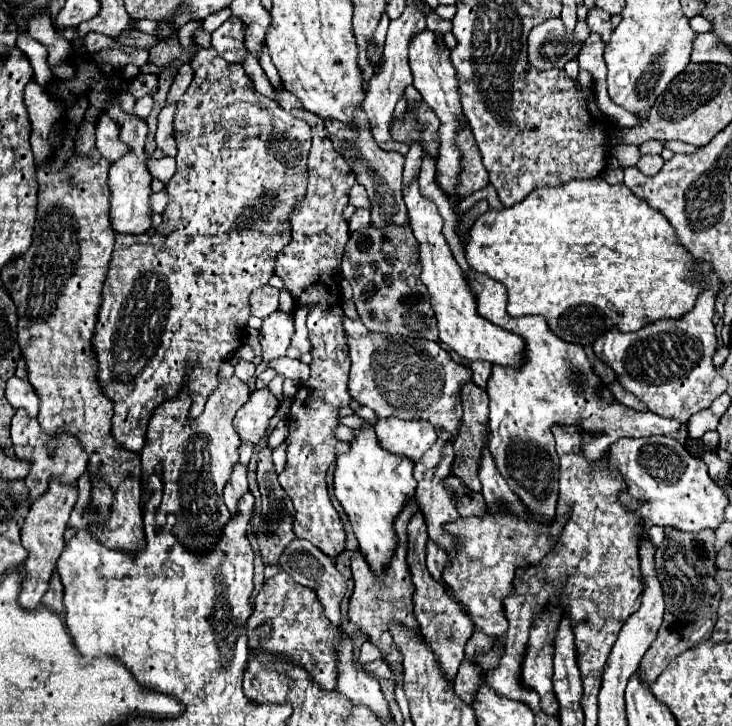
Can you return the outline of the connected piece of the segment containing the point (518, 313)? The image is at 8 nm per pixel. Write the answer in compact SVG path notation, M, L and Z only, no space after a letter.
M602 177L594 179L580 179L580 181L568 181L568 185L560 187L542 187L534 189L524 201L504 207L504 209L490 209L474 221L470 233L468 233L468 245L466 245L466 261L472 269L492 277L494 281L502 283L508 291L508 305L506 311L510 317L522 317L522 315L542 315L552 329L552 333L568 343L578 343L578 345L592 345L598 337L602 337L608 329L620 327L620 331L636 331L644 327L646 323L652 323L656 319L676 319L688 313L694 307L696 295L702 291L702 285L698 283L698 275L690 275L690 267L694 265L694 259L686 253L686 249L676 243L674 229L668 223L668 219L658 213L656 209L648 207L646 201L638 199L624 183L610 185Z

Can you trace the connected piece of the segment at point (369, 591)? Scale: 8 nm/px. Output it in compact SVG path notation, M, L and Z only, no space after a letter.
M412 501L412 509L408 509L408 513L400 517L400 521L396 521L396 533L400 533L400 541L396 547L396 559L392 557L392 565L388 565L388 577L384 577L384 581L376 581L376 577L372 577L372 571L368 569L368 563L364 561L364 555L360 551L354 553L352 563L350 563L352 573L354 573L354 593L350 597L348 615L358 625L358 629L368 637L368 641L372 641L372 645L380 649L384 661L390 659L390 651L392 651L392 637L390 637L392 621L398 621L406 625L410 631L414 631L416 635L420 635L420 625L414 617L414 601L412 601L414 585L412 585L412 577L406 563L406 551L408 551L406 525L414 513L416 513L416 501Z

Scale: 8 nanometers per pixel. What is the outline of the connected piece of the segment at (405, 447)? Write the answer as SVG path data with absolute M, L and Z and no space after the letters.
M388 417L378 421L374 431L382 449L394 455L406 455L412 463L418 463L420 457L436 443L436 431L426 421L402 421L398 417Z

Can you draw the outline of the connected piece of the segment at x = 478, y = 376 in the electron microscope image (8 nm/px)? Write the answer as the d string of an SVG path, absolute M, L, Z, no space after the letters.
M460 361L460 363L464 363L464 365L470 365L470 369L474 371L474 383L478 385L478 387L482 387L482 389L486 389L486 383L488 383L488 379L490 379L490 375L492 375L492 365L490 363L486 363L486 361L474 361L474 363L468 363L468 361Z

